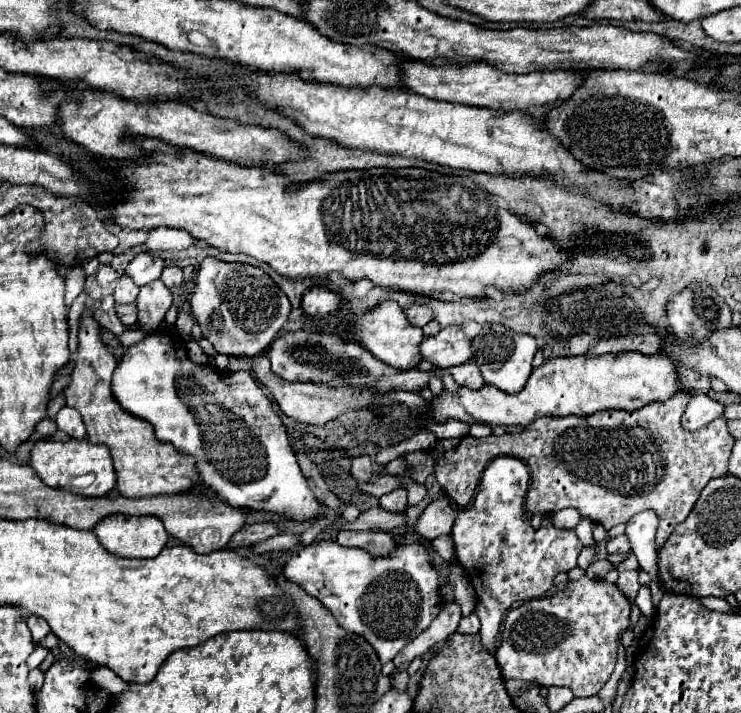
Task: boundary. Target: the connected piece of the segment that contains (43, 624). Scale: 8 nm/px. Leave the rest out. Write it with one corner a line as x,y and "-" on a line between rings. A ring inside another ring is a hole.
29,615
27,617
27,625
31,629
31,635
33,635
35,643
39,643
51,631
51,627
47,625
47,621
43,617
37,617
37,615

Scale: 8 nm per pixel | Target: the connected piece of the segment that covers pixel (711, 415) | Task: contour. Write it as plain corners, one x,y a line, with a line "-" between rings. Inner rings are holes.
697,393
689,399
685,413
681,417
681,425
685,431
697,431
699,427
705,427
707,423
711,423
713,419
723,415
723,407
721,403
713,401
711,397

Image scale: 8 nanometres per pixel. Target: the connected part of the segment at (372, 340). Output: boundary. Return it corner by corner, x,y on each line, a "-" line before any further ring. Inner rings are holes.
385,301
379,307
367,311
359,317
359,321
351,325
349,331
355,333
359,343
365,345
365,349
371,351
379,361
395,369
413,369
423,361
423,355
419,351
419,345
425,339
422,328
411,325
405,311
395,301

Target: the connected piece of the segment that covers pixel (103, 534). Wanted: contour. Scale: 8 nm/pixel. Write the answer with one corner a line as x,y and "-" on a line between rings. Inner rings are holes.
113,515
111,519
103,519
99,527
93,531
99,537
99,543
113,555
127,559
149,559
163,551
169,541
169,535
161,523
161,519
127,519
127,515

